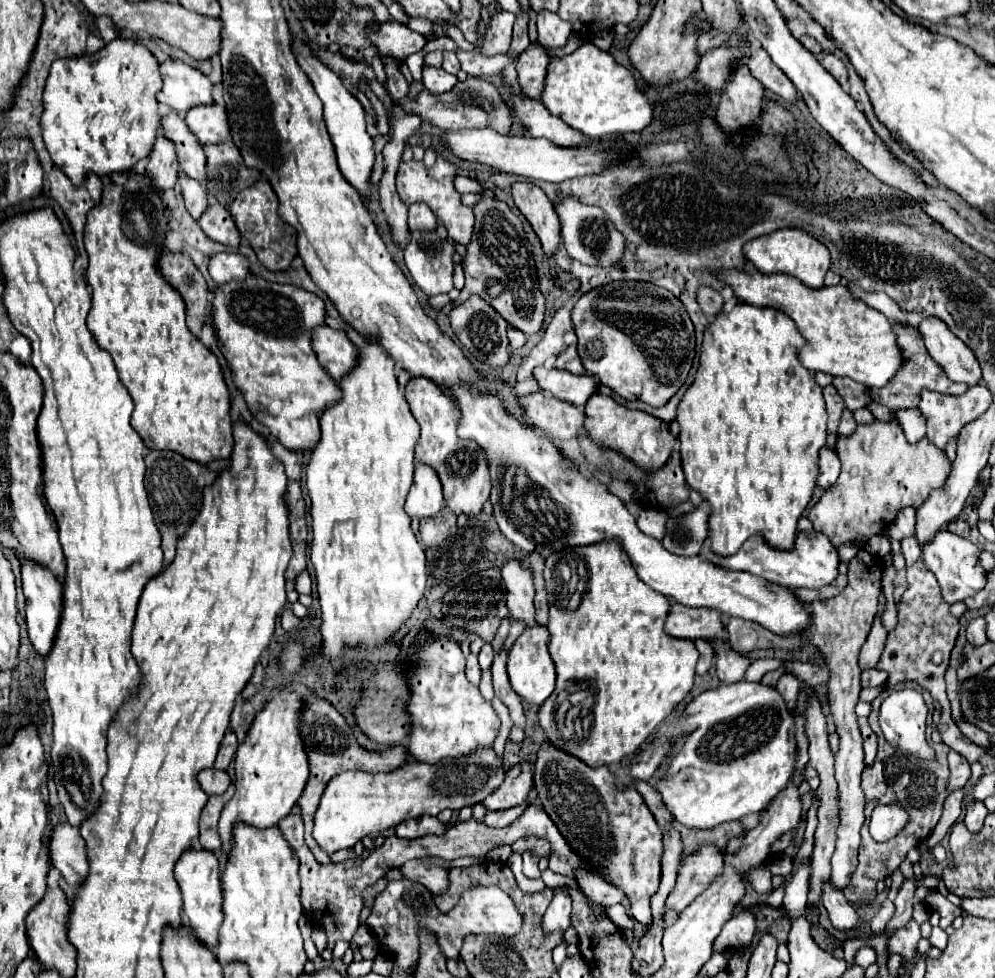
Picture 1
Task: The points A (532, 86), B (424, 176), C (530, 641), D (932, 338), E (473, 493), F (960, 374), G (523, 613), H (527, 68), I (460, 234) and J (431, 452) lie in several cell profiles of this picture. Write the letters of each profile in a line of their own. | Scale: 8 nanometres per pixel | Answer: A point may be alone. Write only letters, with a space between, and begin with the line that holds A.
A H
B I
C
D F
E J
G

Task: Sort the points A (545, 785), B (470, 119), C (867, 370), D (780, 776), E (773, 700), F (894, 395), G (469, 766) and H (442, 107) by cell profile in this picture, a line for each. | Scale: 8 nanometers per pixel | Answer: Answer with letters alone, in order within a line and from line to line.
A
B H
C
D E
F
G

